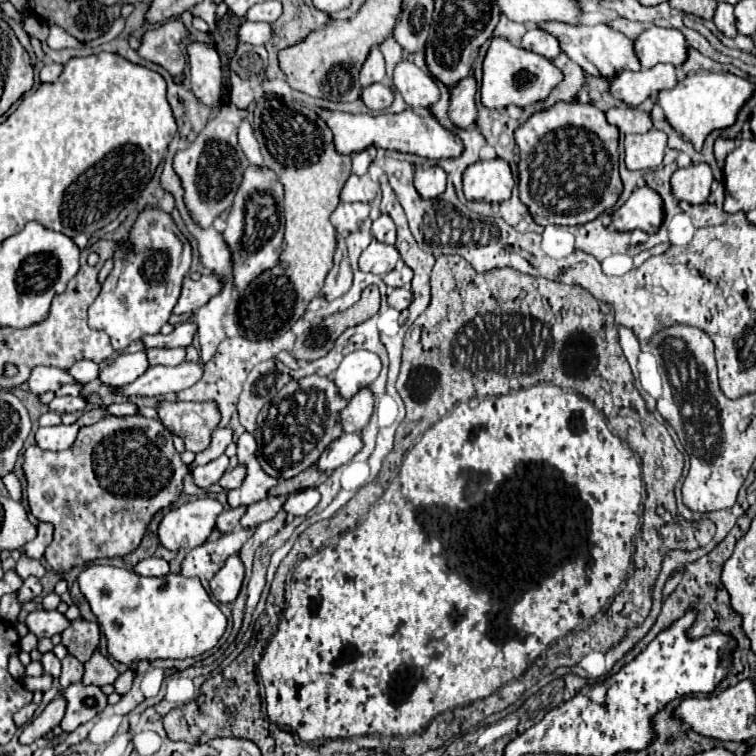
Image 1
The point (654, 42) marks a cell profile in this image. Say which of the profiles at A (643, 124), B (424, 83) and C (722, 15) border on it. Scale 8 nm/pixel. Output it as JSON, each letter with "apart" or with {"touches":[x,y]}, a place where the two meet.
{"A":"apart","B":"apart","C":"apart"}

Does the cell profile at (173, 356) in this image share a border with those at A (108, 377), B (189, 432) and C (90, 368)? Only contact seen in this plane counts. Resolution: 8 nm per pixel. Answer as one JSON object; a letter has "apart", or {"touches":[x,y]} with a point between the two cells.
{"A":{"touches":[147,357]},"B":"apart","C":"apart"}

